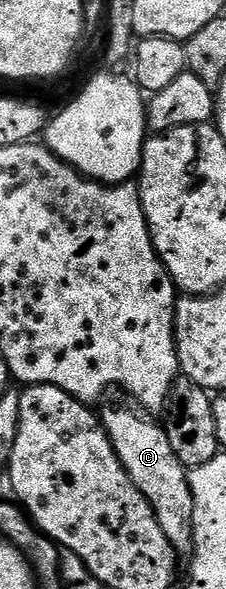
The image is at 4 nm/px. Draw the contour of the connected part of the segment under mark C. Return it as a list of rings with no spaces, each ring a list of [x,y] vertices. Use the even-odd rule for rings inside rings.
[[[123,394],[113,395],[116,396],[104,408],[99,408],[98,418],[104,424],[104,431],[112,442],[114,453],[134,485],[154,509],[154,517],[158,525],[162,525],[162,533],[166,533],[166,541],[170,541],[177,556],[191,556],[194,497],[190,493],[188,471],[174,454],[170,437],[166,437],[163,426],[157,420],[156,423],[152,420],[155,418],[133,406]]]

